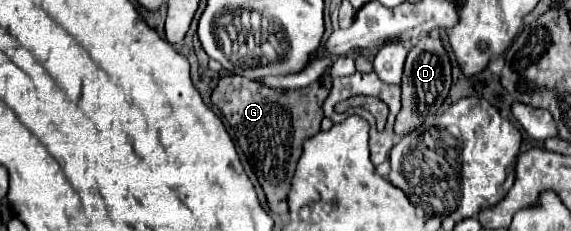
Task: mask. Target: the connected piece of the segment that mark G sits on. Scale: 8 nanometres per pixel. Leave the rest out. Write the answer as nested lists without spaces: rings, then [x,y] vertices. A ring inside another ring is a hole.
[[[328,69],[320,79],[302,89],[272,89],[240,75],[226,75],[220,77],[212,91],[212,103],[232,125],[238,145],[266,193],[268,207],[276,215],[288,215],[290,211],[286,197],[290,193],[292,177],[302,155],[302,145],[320,131],[320,121],[324,117],[322,103],[330,89],[332,77]]]

